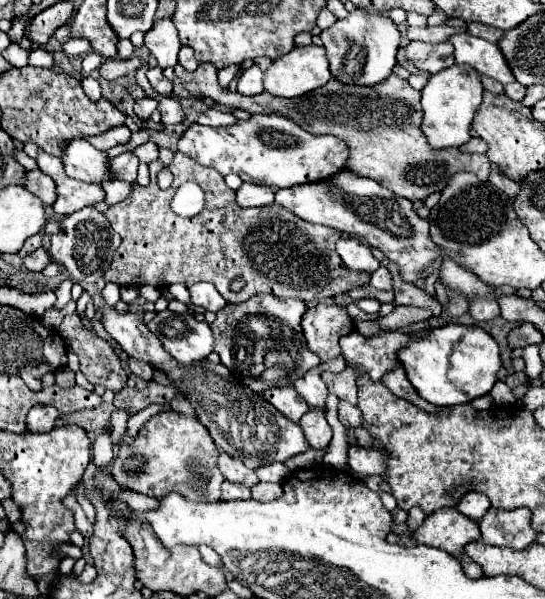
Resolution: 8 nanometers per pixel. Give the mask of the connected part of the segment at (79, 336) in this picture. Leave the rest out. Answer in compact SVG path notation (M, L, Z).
M72 314L72 316L66 316L60 324L60 336L66 340L66 350L68 352L74 352L78 358L80 358L80 372L86 376L86 380L92 384L92 386L104 386L106 390L112 390L112 392L120 392L122 388L126 388L126 380L128 380L128 374L126 370L122 368L122 362L120 358L116 356L116 352L112 350L112 346L102 340L100 336L92 334L90 330L86 330L80 322L80 316L78 314Z

